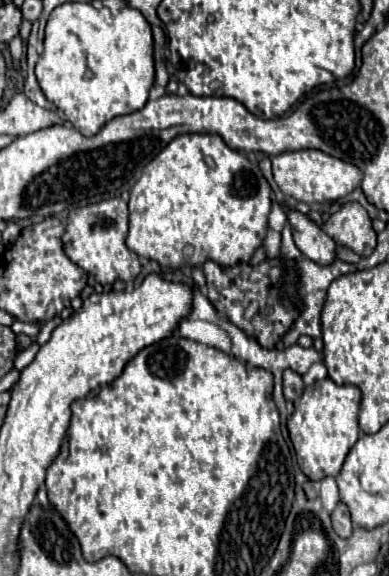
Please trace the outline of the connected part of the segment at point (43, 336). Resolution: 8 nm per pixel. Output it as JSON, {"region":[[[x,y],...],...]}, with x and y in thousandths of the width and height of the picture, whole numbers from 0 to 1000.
{"region":[[[147,549],[136,552],[136,556],[129,556],[118,559],[118,563],[111,563],[111,569],[105,569],[103,576],[98,578],[90,589],[93,594],[103,601],[116,597],[129,589],[134,576],[141,573],[147,566],[152,566],[159,561],[159,557],[162,556],[154,552],[154,549]]]}

